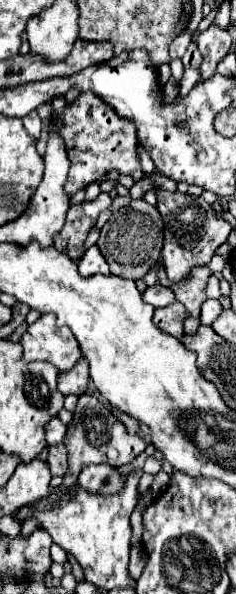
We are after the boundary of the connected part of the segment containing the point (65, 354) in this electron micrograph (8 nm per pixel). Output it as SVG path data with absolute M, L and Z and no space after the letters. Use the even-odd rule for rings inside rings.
M41 315L27 333L21 337L23 361L47 361L55 365L61 373L73 369L79 361L81 351L77 339L71 335L69 327L57 327L55 315Z

